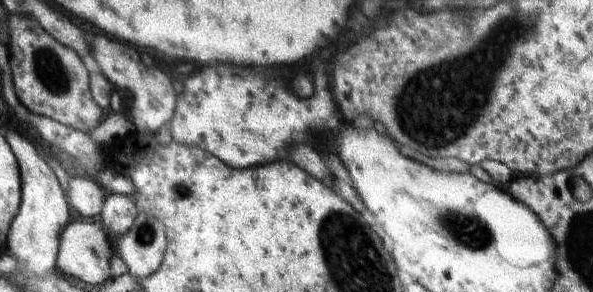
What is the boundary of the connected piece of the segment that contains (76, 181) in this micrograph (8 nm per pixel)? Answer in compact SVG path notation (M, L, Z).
M68 175L68 197L72 209L90 219L102 213L107 192L93 180L92 175Z

